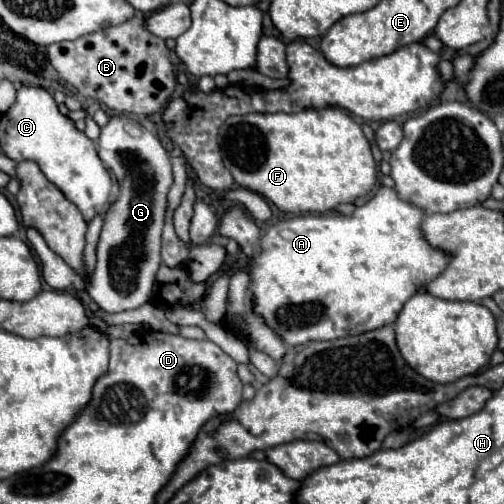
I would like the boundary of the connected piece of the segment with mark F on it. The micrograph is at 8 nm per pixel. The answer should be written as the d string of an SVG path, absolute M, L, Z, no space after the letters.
M309 108L297 114L253 112L245 116L229 116L219 128L219 148L223 164L231 172L233 180L239 186L269 198L283 212L327 214L339 204L367 196L377 182L371 146L359 124L341 108Z

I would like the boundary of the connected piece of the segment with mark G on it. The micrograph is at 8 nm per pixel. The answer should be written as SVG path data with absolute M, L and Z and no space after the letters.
M111 116L101 128L97 152L103 164L117 176L121 194L105 212L97 246L97 268L93 276L89 276L87 292L105 312L135 310L149 302L155 272L161 264L161 228L167 192L173 184L171 160L157 136L125 116Z

